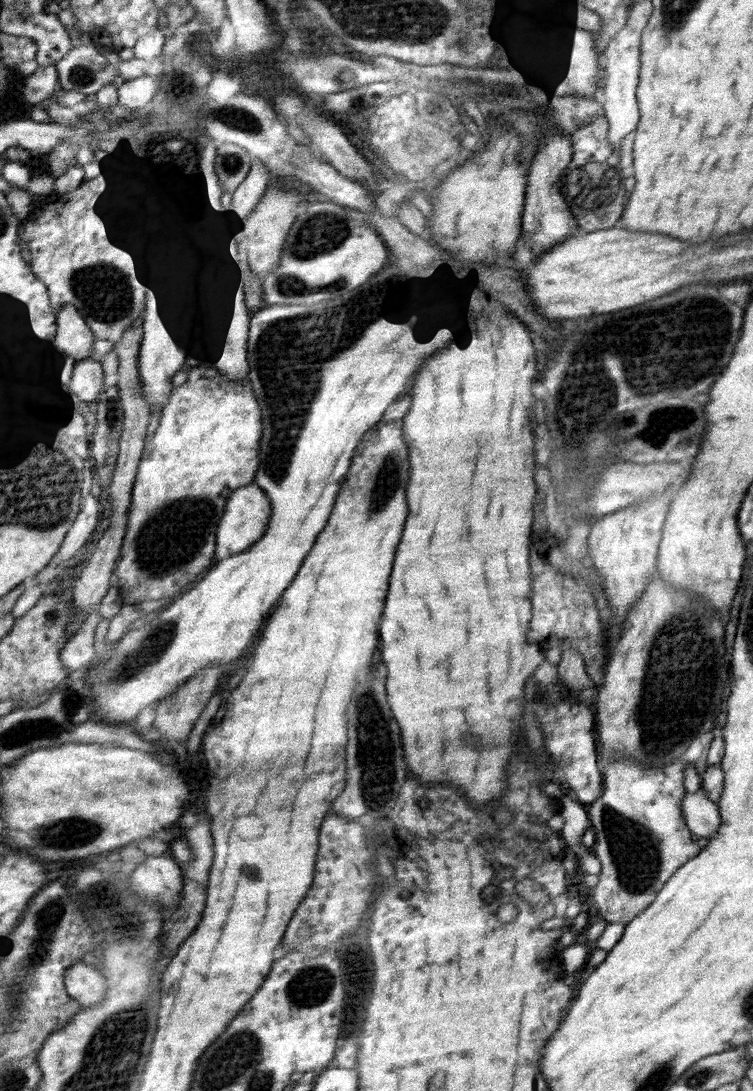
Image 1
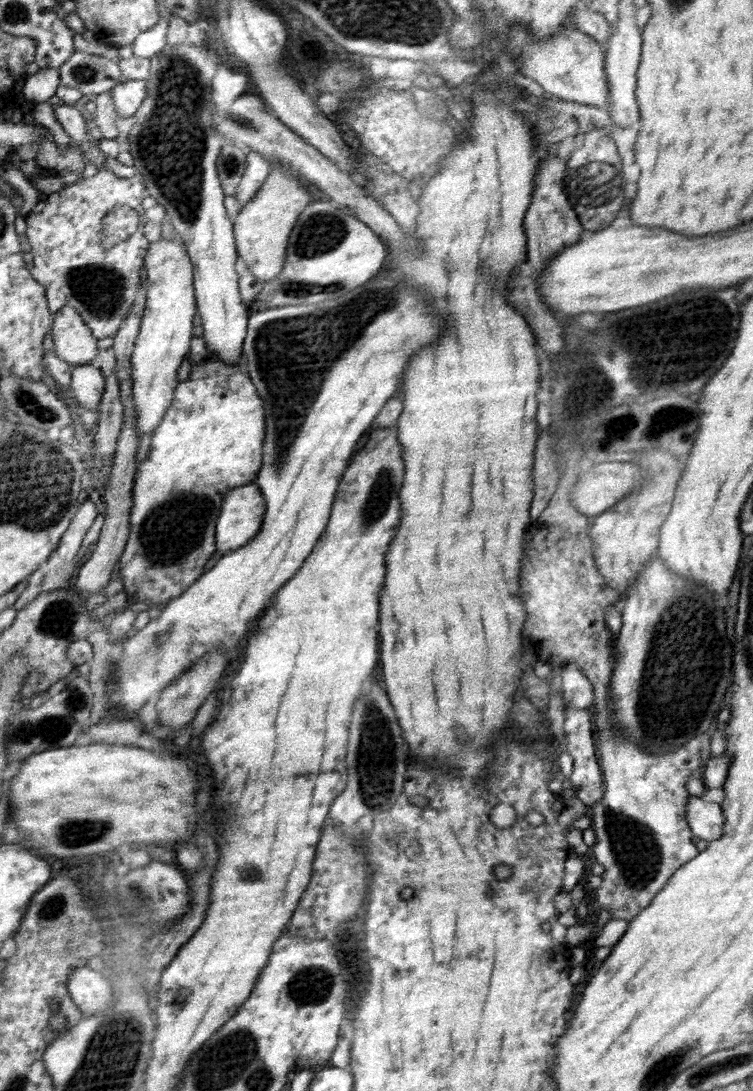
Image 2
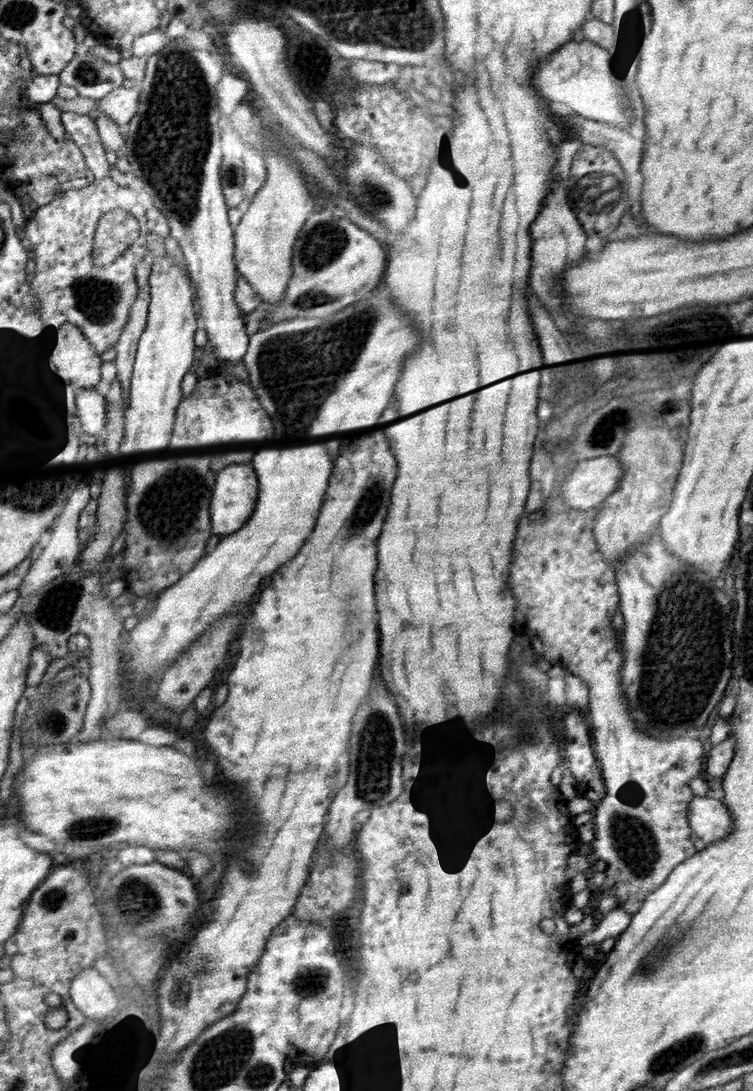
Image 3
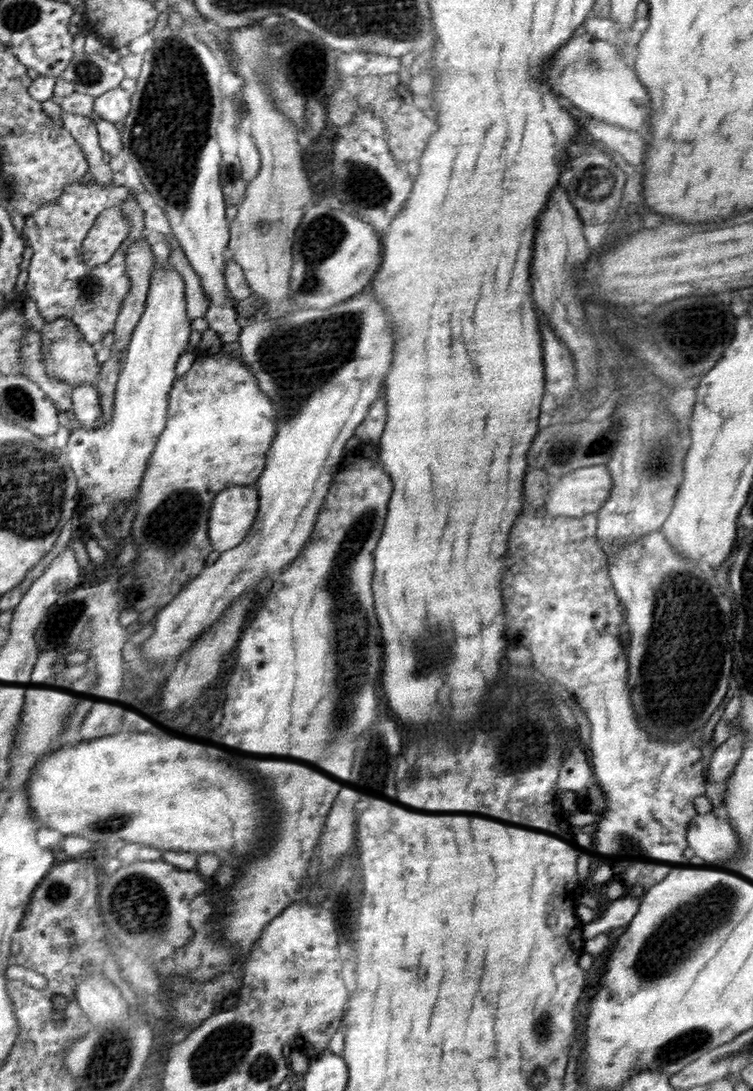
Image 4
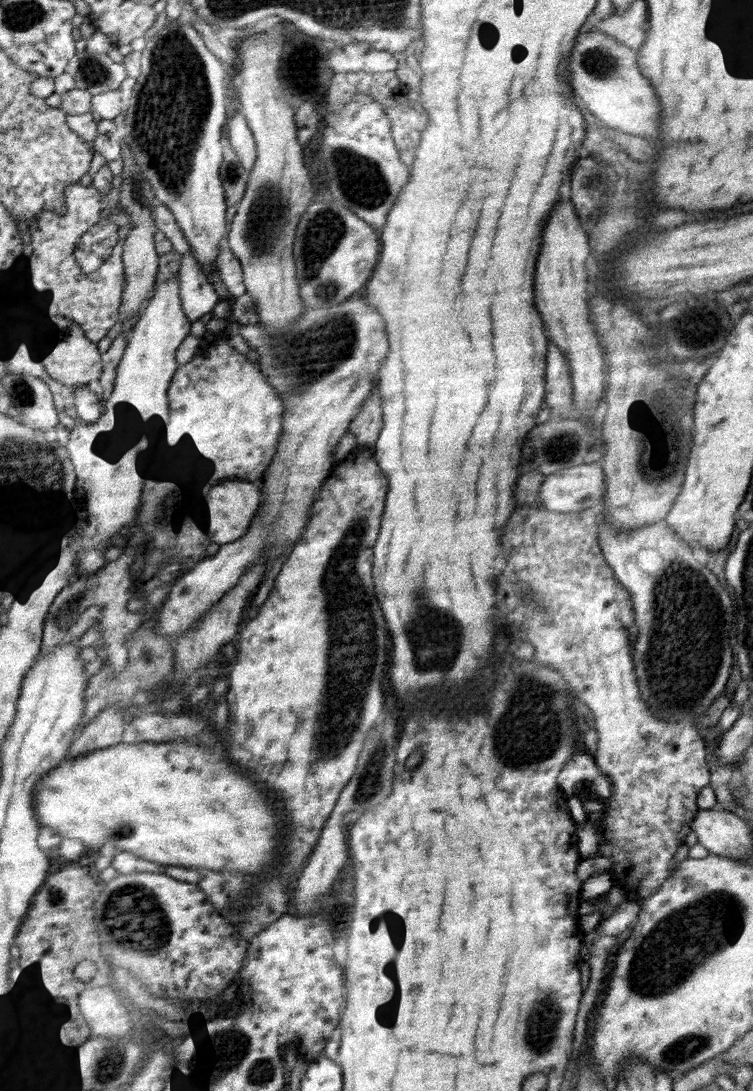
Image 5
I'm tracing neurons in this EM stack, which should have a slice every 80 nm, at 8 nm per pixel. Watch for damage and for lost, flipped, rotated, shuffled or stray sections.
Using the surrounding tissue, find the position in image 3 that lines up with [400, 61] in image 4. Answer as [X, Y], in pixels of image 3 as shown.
[401, 65]

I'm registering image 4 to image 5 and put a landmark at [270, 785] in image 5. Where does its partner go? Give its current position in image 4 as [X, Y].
[274, 771]

